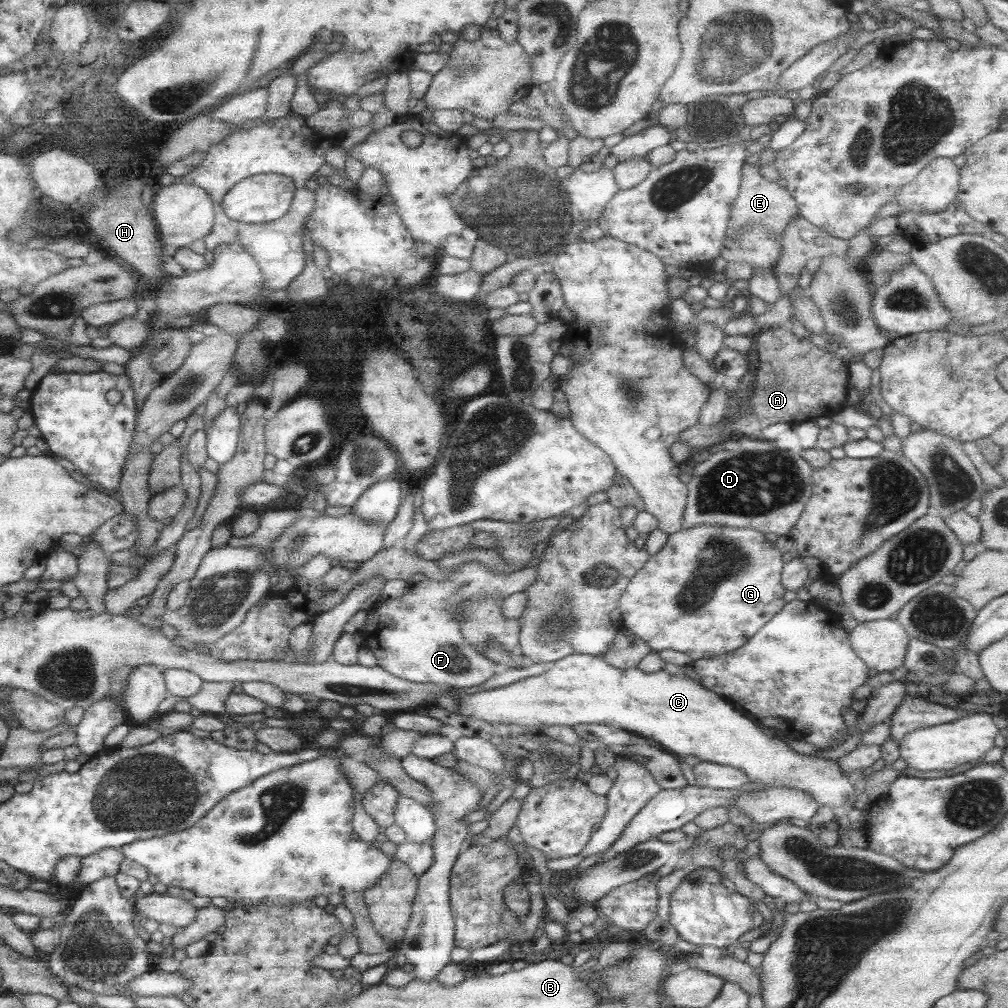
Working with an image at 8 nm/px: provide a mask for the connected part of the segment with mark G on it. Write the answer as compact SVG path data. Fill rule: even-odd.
M698 524L691 528L679 529L667 535L665 544L657 554L649 555L648 560L639 568L635 575L631 577L627 586L623 589L617 601L617 610L621 615L620 623L622 628L633 636L640 638L650 650L674 650L690 656L692 660L708 659L714 656L721 656L739 648L753 636L760 626L763 626L779 609L786 603L783 601L784 588L780 583L780 573L782 570L781 552L775 547L774 543L767 541L763 533L755 529L748 528L729 528L716 524Z

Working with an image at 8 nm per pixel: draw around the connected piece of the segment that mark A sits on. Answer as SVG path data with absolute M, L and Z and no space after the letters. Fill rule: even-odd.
M773 326L771 328L766 329L766 331L760 333L757 338L755 337L755 352L757 352L758 356L758 364L757 364L757 372L755 372L755 384L753 387L753 395L749 397L745 403L743 403L743 409L740 410L739 418L737 418L732 422L727 420L723 420L723 434L727 437L737 437L739 434L743 434L743 437L747 439L751 439L751 441L756 442L758 437L760 437L760 432L762 429L766 428L769 425L773 425L775 423L787 423L789 425L797 425L799 423L803 423L804 421L814 420L817 417L831 417L835 415L837 412L846 406L846 387L848 382L848 371L847 364L841 361L839 357L836 357L834 353L830 353L825 351L825 348L816 347L805 338L798 338L797 336L791 333L788 326L785 327L777 327Z

